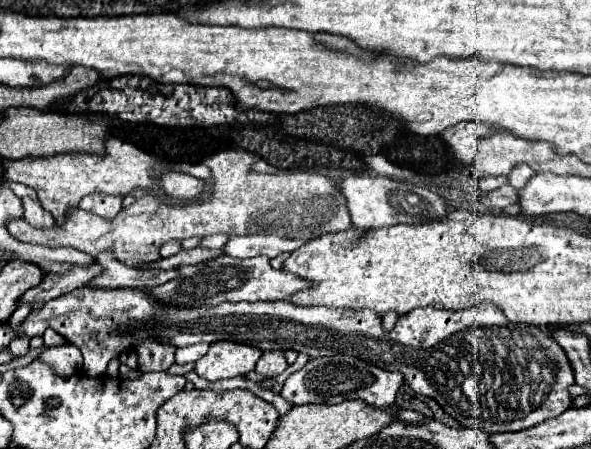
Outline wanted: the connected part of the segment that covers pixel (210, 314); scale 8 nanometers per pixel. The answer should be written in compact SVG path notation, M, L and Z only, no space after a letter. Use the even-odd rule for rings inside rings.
M75 289L53 301L47 301L41 311L31 311L23 323L21 331L27 337L43 335L45 329L55 329L69 343L77 345L85 357L85 375L101 377L107 363L121 351L139 345L145 337L159 337L175 347L211 341L235 341L247 343L261 351L269 349L293 349L297 353L307 353L309 357L331 357L335 353L355 355L367 363L373 363L385 371L399 371L405 375L405 383L419 395L435 399L453 419L465 427L483 427L489 433L501 431L521 431L533 427L545 419L563 413L571 397L567 387L573 383L573 369L555 343L555 339L543 329L525 323L509 323L499 307L491 303L479 303L469 311L443 311L443 309L415 309L397 319L393 331L383 331L381 317L375 311L349 311L331 307L297 307L289 301L273 303L223 303L213 309L173 309L157 305L147 299L141 289Z

